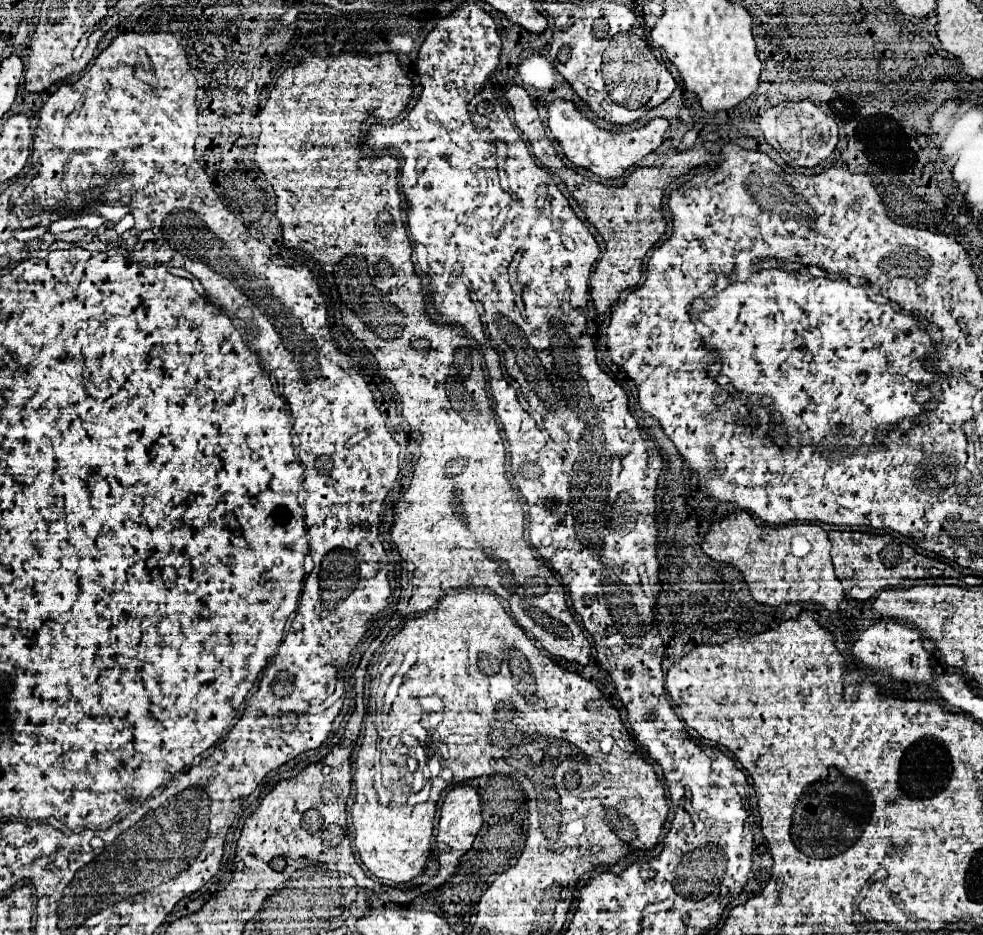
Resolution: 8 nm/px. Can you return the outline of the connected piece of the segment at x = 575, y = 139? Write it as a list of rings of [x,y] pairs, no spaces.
[[[558,98],[548,106],[548,126],[552,130],[552,136],[562,144],[562,150],[572,164],[588,168],[602,178],[614,178],[620,176],[628,166],[634,166],[646,154],[654,152],[662,144],[662,140],[665,140],[670,124],[667,119],[657,117],[632,132],[610,132],[598,128],[594,120],[586,118],[574,102]]]

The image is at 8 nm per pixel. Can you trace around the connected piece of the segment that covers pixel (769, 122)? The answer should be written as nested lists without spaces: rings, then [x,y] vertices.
[[[812,100],[800,102],[780,102],[768,108],[760,116],[760,128],[764,132],[766,142],[782,156],[782,160],[790,166],[806,166],[812,168],[824,162],[838,144],[838,126],[836,122],[824,114]]]

